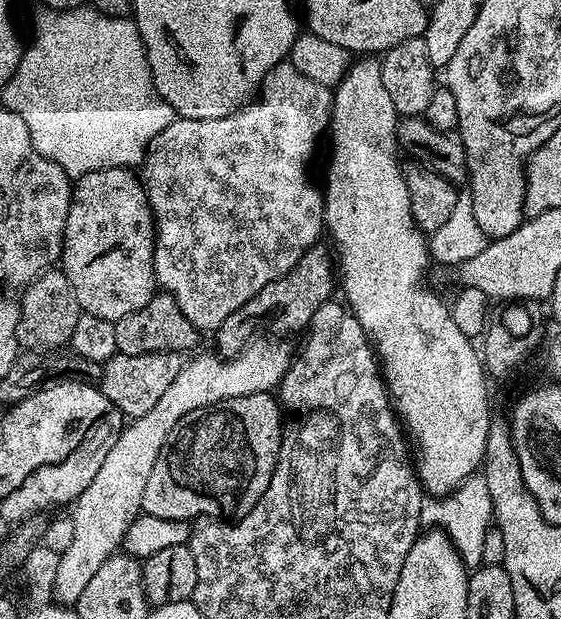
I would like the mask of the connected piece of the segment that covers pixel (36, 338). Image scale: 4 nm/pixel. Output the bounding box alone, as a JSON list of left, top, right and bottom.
[16,270,84,352]

